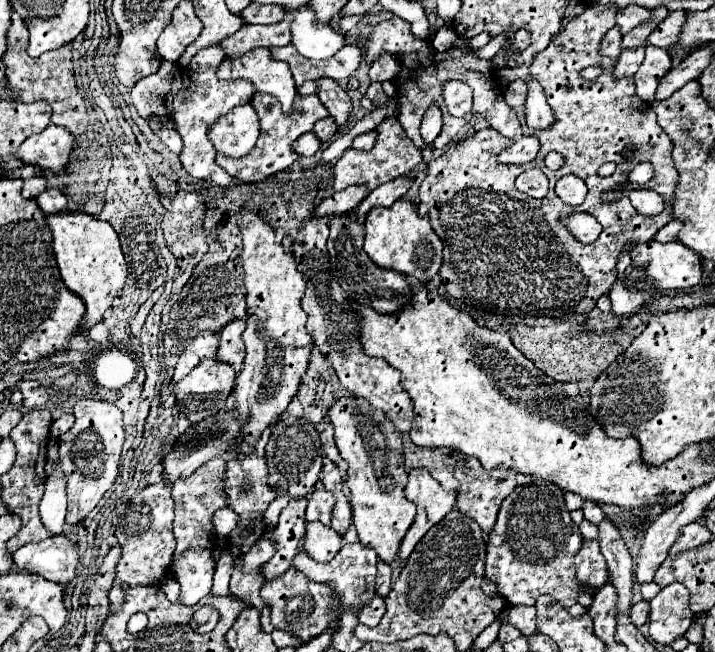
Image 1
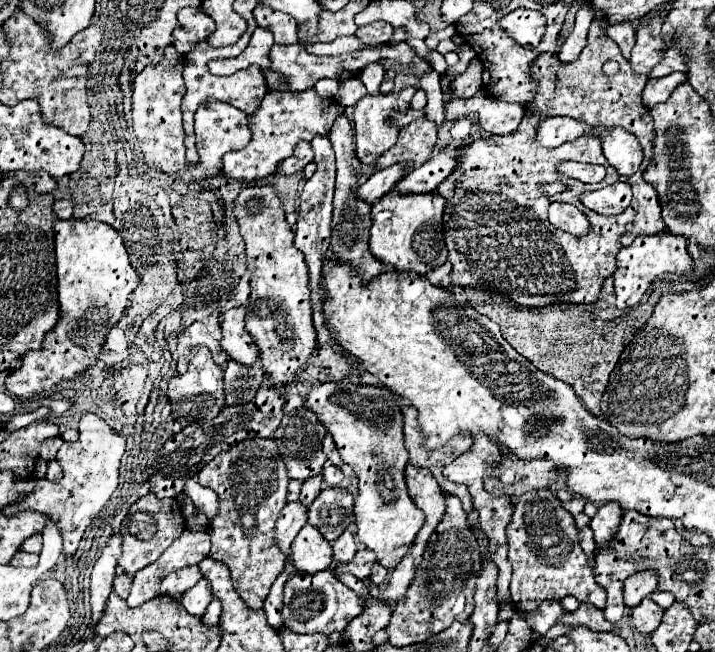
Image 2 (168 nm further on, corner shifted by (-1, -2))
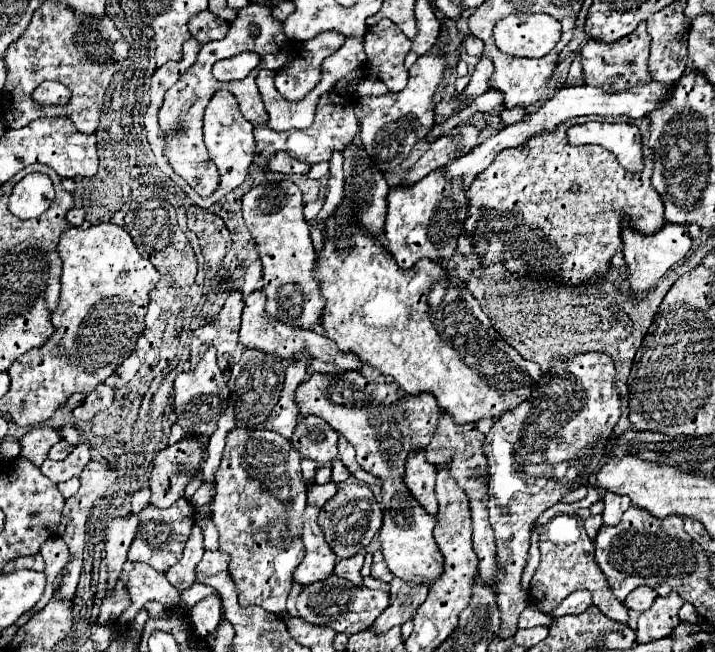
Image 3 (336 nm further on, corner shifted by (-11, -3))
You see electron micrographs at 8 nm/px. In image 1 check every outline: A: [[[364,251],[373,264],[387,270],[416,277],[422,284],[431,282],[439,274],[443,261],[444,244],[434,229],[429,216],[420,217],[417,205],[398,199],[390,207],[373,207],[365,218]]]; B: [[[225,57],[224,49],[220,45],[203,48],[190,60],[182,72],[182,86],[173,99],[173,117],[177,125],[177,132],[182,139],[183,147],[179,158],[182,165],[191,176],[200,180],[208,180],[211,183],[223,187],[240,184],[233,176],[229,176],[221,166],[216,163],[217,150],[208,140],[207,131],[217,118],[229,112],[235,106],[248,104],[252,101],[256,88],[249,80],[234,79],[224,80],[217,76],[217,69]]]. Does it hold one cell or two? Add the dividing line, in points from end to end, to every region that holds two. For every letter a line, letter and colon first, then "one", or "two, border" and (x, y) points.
A: one
B: one

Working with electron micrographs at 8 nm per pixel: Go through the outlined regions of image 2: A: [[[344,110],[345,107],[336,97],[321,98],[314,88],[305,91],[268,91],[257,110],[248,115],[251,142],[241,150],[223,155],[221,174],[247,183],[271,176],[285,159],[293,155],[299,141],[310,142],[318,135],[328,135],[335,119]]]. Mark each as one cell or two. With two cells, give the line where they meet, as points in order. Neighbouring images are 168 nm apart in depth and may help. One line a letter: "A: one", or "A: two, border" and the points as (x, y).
A: one

